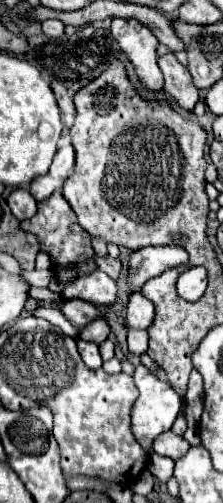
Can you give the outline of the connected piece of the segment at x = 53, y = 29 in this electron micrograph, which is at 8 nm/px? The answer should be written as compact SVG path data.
M45 20L45 22L41 22L41 26L43 26L43 34L45 36L49 36L49 38L59 38L59 36L63 36L63 22L59 22L59 20Z

